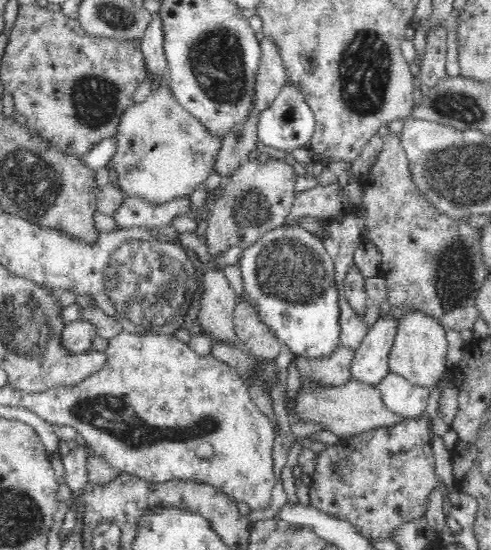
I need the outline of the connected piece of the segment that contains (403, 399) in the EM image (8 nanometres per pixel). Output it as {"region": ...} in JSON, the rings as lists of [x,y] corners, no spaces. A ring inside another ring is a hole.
{"region":[[[389,371],[388,375],[377,385],[381,398],[392,411],[407,418],[418,419],[425,415],[430,391],[410,383],[405,377]]]}

